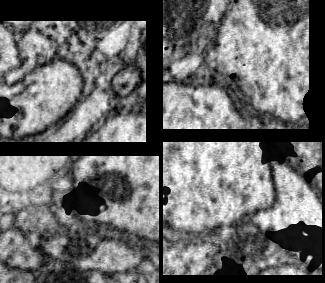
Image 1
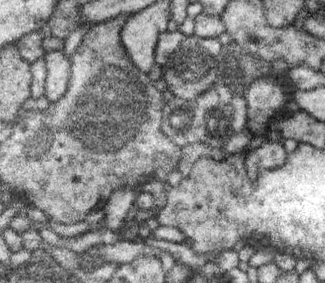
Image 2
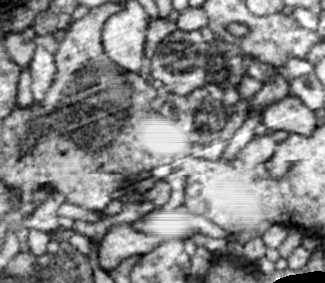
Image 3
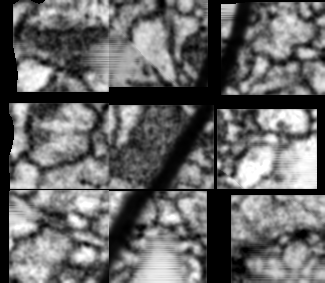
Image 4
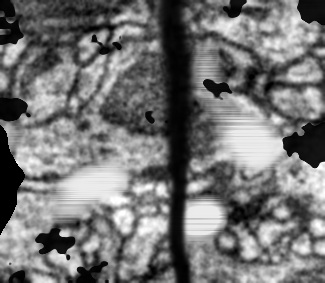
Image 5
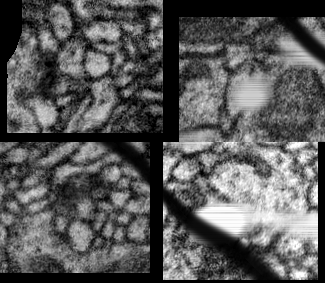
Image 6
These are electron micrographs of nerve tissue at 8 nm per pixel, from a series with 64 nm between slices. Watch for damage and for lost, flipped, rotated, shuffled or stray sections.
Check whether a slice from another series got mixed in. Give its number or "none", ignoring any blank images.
1

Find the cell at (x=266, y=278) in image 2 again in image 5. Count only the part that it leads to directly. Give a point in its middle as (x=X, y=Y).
(x=301, y=245)

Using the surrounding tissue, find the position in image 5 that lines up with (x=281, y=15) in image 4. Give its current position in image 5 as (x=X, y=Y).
(x=288, y=13)

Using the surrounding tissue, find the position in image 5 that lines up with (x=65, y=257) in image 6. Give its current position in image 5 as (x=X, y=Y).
(x=236, y=270)

